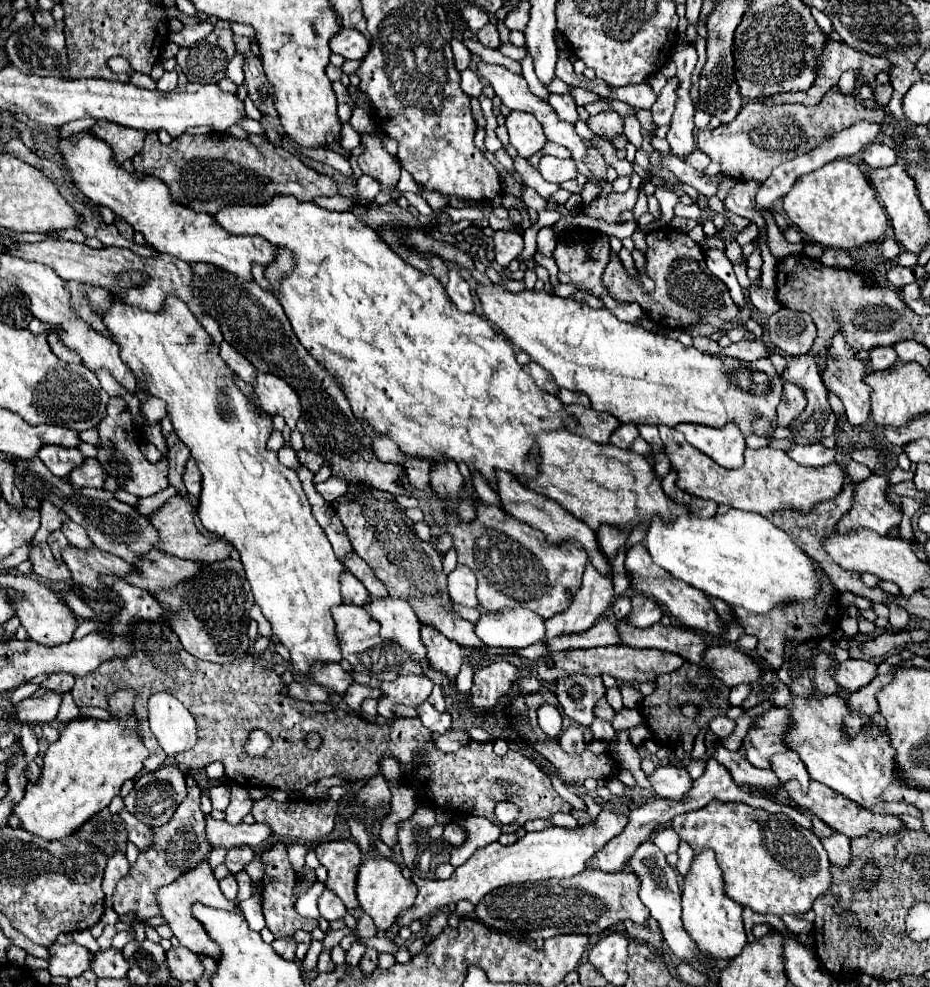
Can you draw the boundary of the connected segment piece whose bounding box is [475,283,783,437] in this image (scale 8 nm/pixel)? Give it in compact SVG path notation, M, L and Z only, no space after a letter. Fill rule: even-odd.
M479 283L475 291L487 319L495 323L517 349L525 351L531 361L547 369L559 387L587 393L595 411L611 413L621 423L667 427L675 427L677 423L699 423L709 427L723 427L727 421L733 421L739 425L745 437L751 433L769 437L769 433L773 433L777 427L775 409L781 401L783 381L775 373L769 359L743 363L739 359L707 355L695 347L683 347L679 341L651 333L639 325L635 327L631 323L623 323L609 309L591 309L587 303L575 301L573 297L565 299L555 293L535 289L513 293L497 283Z

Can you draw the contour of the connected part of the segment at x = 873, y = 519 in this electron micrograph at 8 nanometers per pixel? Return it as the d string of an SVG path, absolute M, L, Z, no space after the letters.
M871 475L855 485L855 501L851 511L839 519L839 533L867 527L879 535L885 535L891 527L899 525L901 509L885 501L887 482L886 476Z

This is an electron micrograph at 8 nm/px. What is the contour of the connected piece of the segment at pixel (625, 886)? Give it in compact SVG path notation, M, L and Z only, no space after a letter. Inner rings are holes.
M587 869L571 879L499 887L475 905L475 915L489 929L509 933L517 941L527 943L565 933L597 935L625 919L631 919L633 923L645 923L649 919L647 907L641 903L637 889L639 879L629 871L603 873L599 869Z

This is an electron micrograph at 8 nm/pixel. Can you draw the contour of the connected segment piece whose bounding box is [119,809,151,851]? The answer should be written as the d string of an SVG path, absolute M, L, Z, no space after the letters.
M123 809L119 813L125 821L125 825L129 825L129 841L141 851L141 849L147 849L147 845L151 845L151 827L143 825L141 821L137 821L127 809Z

